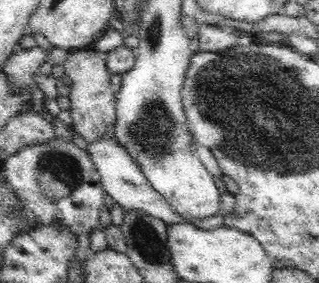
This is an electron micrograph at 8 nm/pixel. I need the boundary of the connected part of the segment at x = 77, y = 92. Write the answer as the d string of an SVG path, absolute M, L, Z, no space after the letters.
M80 50L70 53L63 65L65 75L72 79L69 99L69 109L73 121L70 129L73 136L82 138L88 145L95 144L102 138L108 136L109 128L114 123L114 92L110 86L111 73L106 65L104 56L92 50Z

